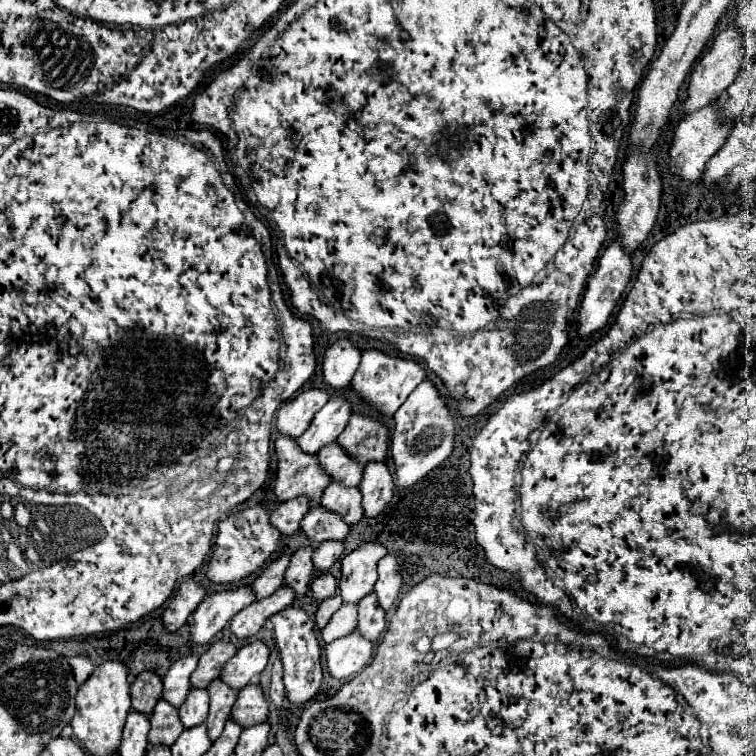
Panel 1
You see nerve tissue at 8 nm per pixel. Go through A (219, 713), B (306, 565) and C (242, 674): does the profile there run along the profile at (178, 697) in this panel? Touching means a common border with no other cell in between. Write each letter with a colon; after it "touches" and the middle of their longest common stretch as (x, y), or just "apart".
A: apart
B: apart
C: apart

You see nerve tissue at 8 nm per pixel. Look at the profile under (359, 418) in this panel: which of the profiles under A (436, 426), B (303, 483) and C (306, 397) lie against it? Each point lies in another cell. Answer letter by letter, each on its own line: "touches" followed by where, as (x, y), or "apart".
A: touches (389, 442)
B: apart
C: apart

